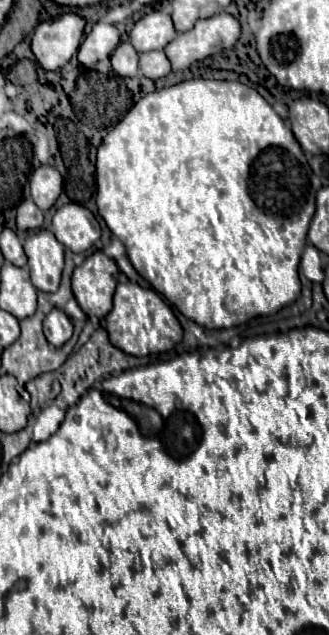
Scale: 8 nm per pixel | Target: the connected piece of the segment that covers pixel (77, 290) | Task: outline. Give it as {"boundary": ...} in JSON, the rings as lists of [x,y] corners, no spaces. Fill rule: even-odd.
{"boundary":[[[103,251],[89,255],[73,271],[73,295],[85,315],[103,319],[111,311],[119,267]]]}

